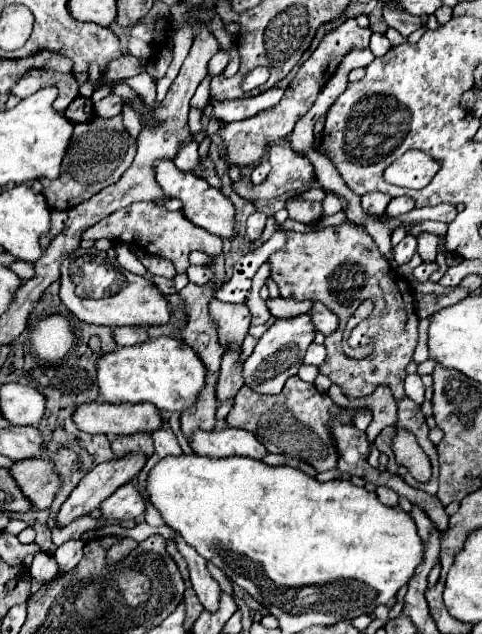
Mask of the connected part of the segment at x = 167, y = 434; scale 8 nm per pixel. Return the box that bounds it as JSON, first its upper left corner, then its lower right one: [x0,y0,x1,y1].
[138,416,182,490]

